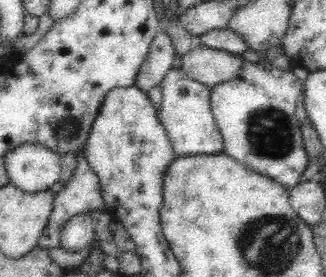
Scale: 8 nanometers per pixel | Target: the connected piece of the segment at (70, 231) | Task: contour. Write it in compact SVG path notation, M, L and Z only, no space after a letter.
M89 212L71 217L61 229L59 247L64 251L82 251L91 245L96 237L94 223Z

